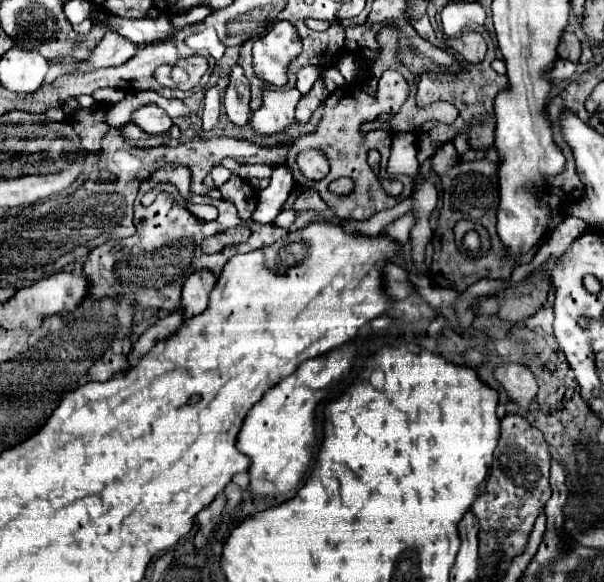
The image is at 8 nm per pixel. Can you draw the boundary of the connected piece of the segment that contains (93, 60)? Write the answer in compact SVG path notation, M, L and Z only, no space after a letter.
M106 33L102 41L96 45L96 49L86 57L86 59L76 59L74 55L64 55L56 57L54 65L66 67L68 73L86 73L94 71L100 67L116 67L126 63L130 57L134 57L138 51L138 45L116 35L116 33Z

